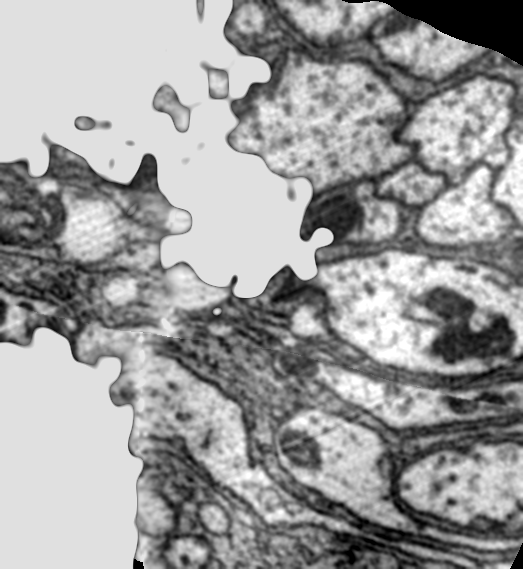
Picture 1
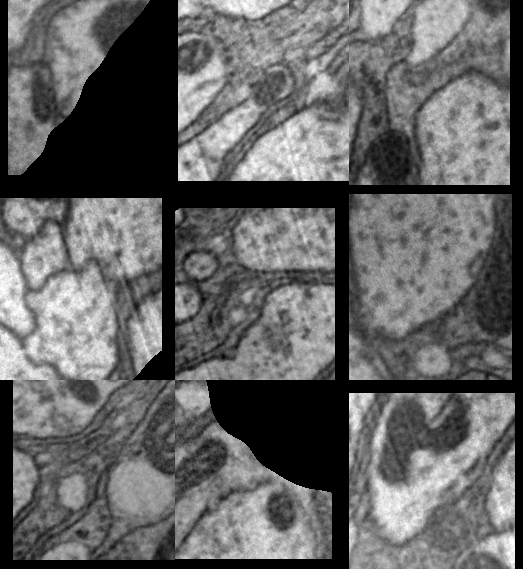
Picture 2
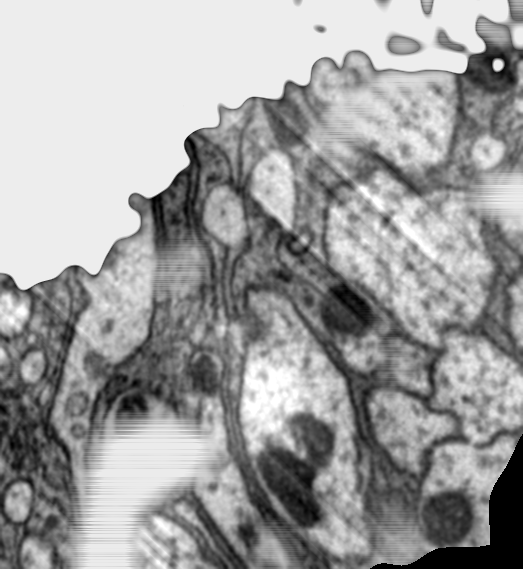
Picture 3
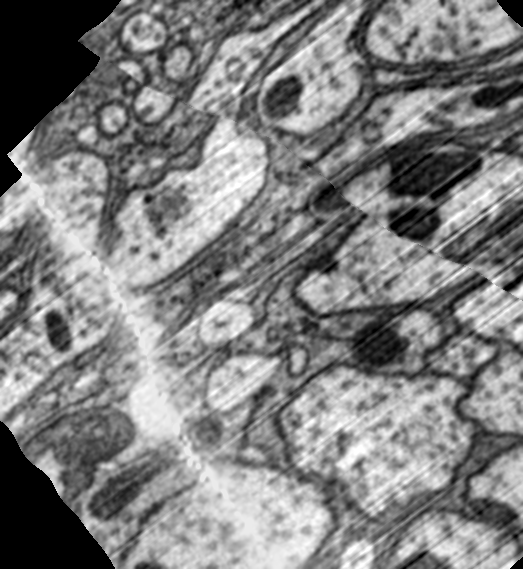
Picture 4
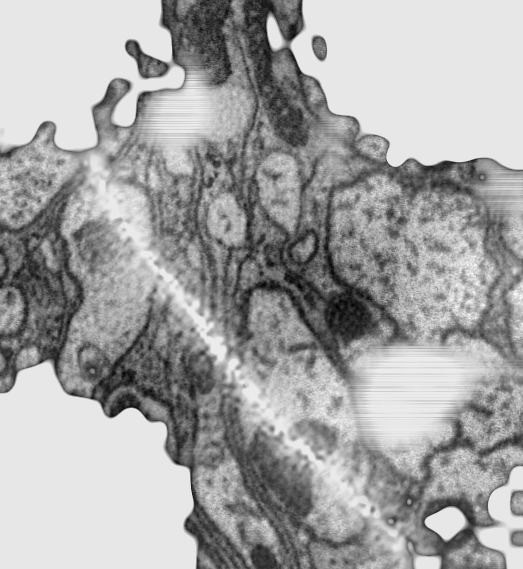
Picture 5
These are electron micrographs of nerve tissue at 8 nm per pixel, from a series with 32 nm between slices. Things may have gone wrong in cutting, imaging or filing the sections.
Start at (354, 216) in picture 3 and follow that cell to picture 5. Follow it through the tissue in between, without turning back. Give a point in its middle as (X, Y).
(420, 253)

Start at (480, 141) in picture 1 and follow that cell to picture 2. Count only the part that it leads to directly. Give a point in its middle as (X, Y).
(75, 312)

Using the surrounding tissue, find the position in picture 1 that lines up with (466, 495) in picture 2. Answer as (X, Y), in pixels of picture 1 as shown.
(492, 264)

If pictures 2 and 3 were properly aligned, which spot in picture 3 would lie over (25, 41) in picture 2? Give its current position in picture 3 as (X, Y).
(498, 262)

